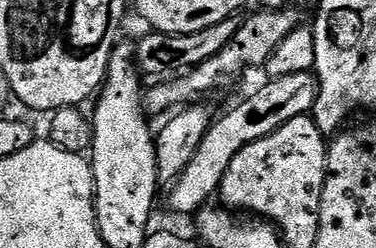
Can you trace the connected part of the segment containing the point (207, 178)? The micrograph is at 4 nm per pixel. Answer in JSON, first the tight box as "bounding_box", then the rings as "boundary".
{"bounding_box":[171,72,319,214],"boundary":[[[314,72],[285,75],[264,82],[256,93],[249,94],[224,117],[216,116],[211,122],[211,129],[201,139],[192,162],[174,182],[171,205],[177,212],[198,214],[210,202],[207,200],[218,194],[219,185],[225,179],[225,171],[229,171],[229,163],[233,163],[233,155],[237,155],[237,151],[277,131],[282,125],[289,123],[289,119],[306,117],[314,110],[319,95],[319,79]]]}

